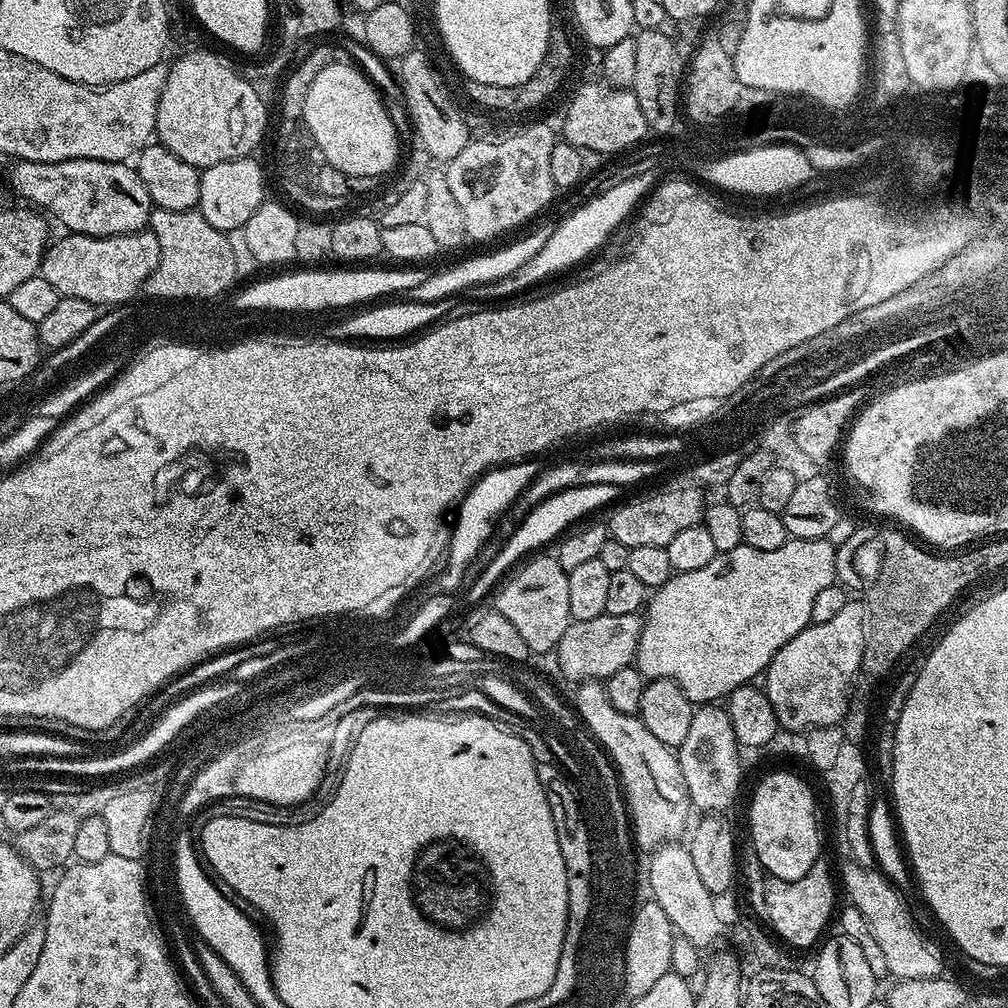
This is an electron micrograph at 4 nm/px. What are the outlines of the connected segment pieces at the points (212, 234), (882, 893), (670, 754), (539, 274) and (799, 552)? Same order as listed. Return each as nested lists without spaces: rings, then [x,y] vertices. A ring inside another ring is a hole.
[[[153,207],[150,230],[158,238],[158,266],[144,283],[144,296],[196,296],[209,293],[219,297],[236,280],[236,252],[229,233],[218,230],[202,218],[199,210],[175,212]]]
[[[848,862],[844,868],[844,892],[848,895],[847,903],[856,908],[862,918],[866,918],[866,926],[870,926],[870,934],[874,934],[874,942],[878,942],[878,947],[886,958],[889,973],[896,980],[941,975],[940,956],[916,929],[916,920],[912,917],[903,894],[900,893],[903,891],[881,871],[866,864]]]
[[[581,683],[575,690],[575,711],[592,734],[596,743],[608,753],[614,763],[627,800],[631,817],[631,835],[637,849],[655,850],[669,841],[679,841],[680,835],[689,827],[688,815],[694,812],[688,787],[682,778],[679,755],[666,747],[640,720],[639,715],[620,712],[608,699],[603,683]]]
[[[655,171],[640,174],[616,186],[607,186],[591,198],[585,199],[586,202],[581,208],[574,209],[556,229],[553,227],[549,231],[547,242],[542,246],[542,250],[538,250],[538,254],[534,254],[530,262],[526,262],[517,272],[506,278],[493,280],[491,284],[476,285],[475,295],[478,294],[482,299],[488,300],[484,302],[500,302],[505,298],[515,297],[512,296],[515,292],[520,292],[523,288],[554,275],[555,272],[564,272],[567,268],[575,269],[583,265],[593,253],[608,243],[609,237],[637,211],[641,201],[657,187],[656,177]]]
[[[790,538],[785,544],[778,546],[778,550],[754,550],[754,546],[741,542],[734,550],[717,552],[715,558],[706,562],[706,566],[702,566],[702,570],[675,573],[661,588],[655,589],[651,593],[646,604],[646,611],[642,616],[643,628],[640,642],[637,645],[635,667],[639,668],[648,680],[673,680],[678,682],[678,686],[682,686],[686,698],[692,701],[693,705],[699,706],[723,701],[736,688],[742,687],[743,684],[753,683],[767,669],[768,663],[774,658],[774,654],[778,654],[778,650],[782,650],[782,646],[786,646],[786,642],[790,642],[790,638],[794,638],[794,634],[798,634],[812,623],[810,609],[814,607],[814,598],[820,591],[826,590],[826,586],[830,586],[835,580],[836,545],[826,538],[822,540],[794,540]]]

